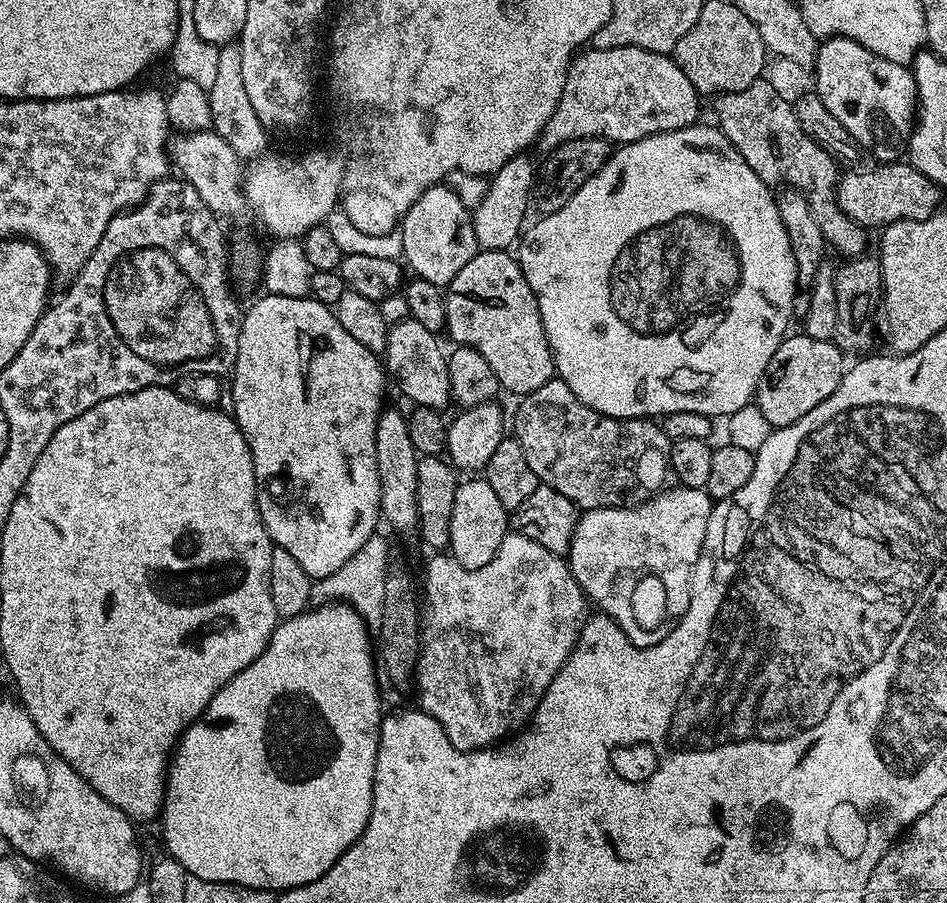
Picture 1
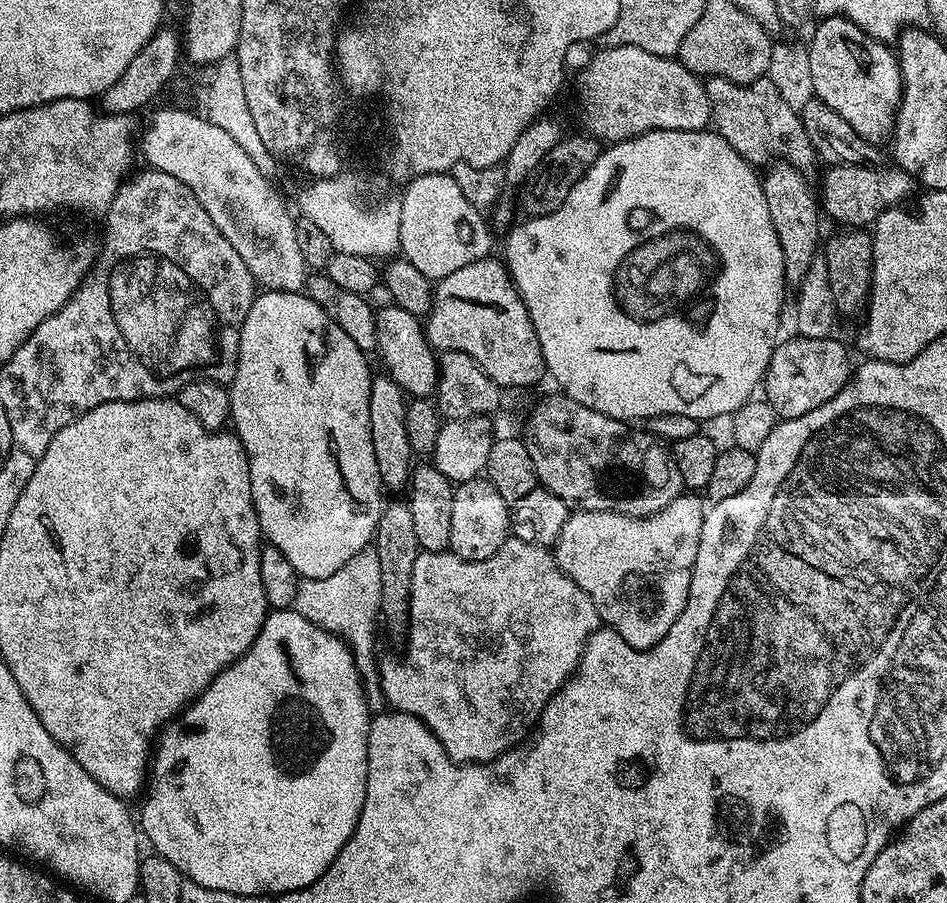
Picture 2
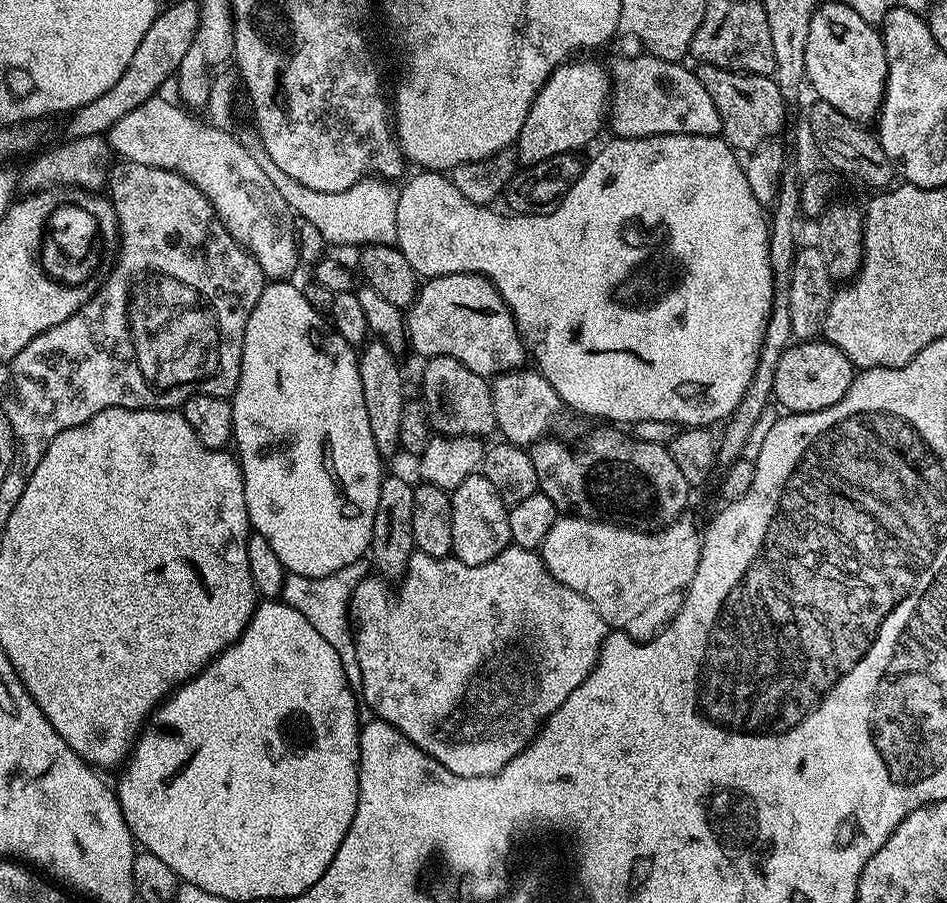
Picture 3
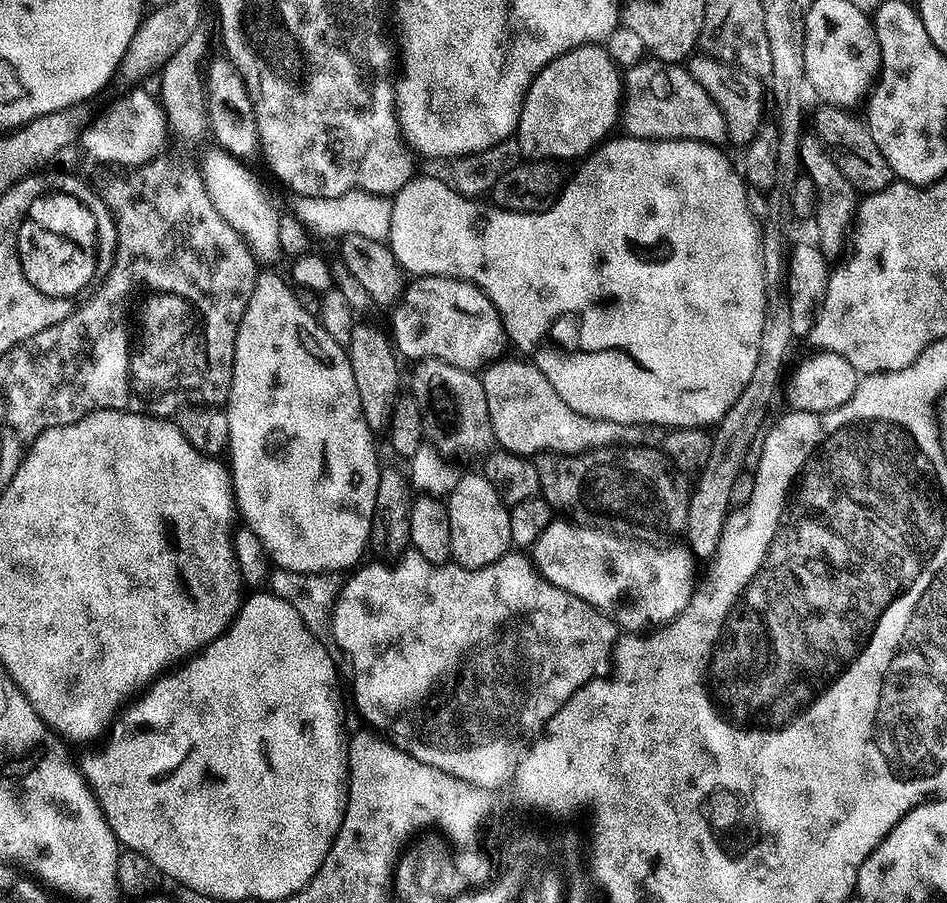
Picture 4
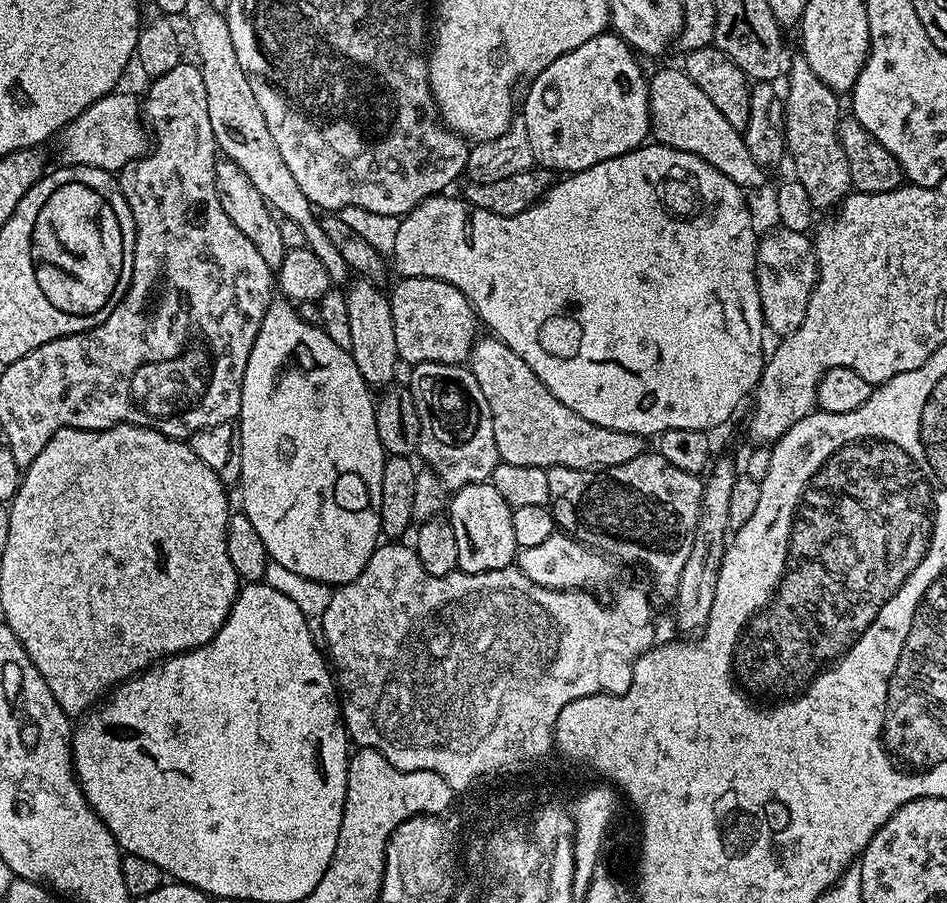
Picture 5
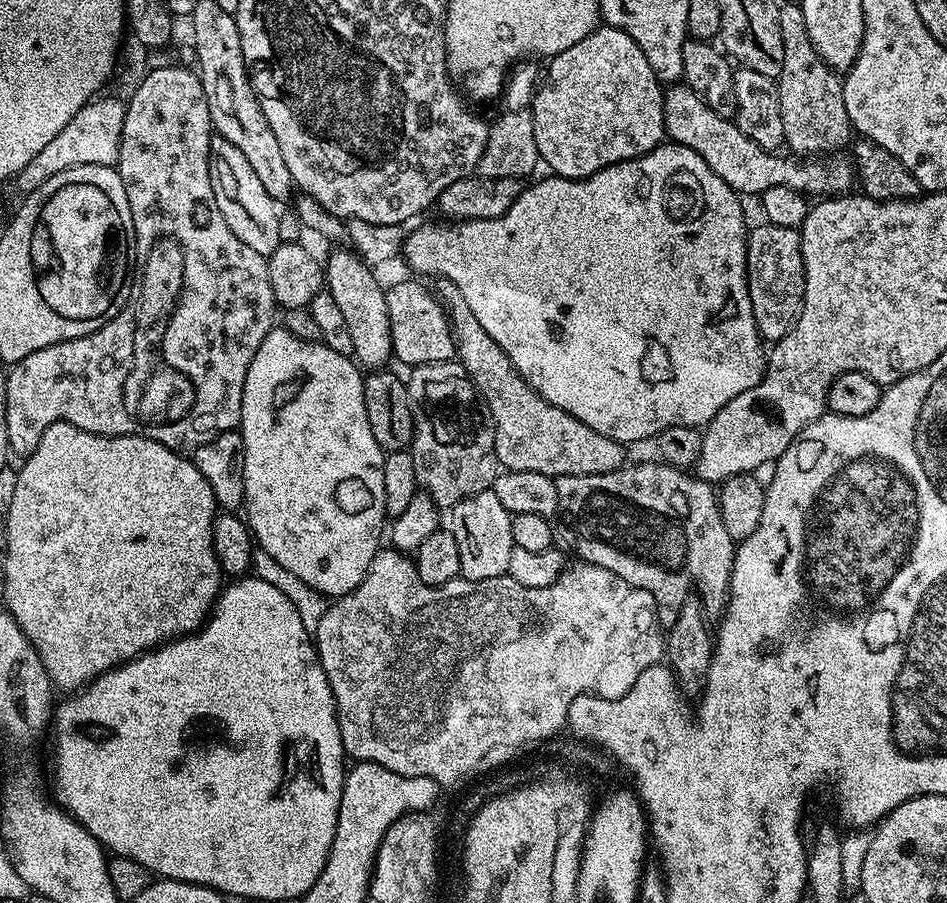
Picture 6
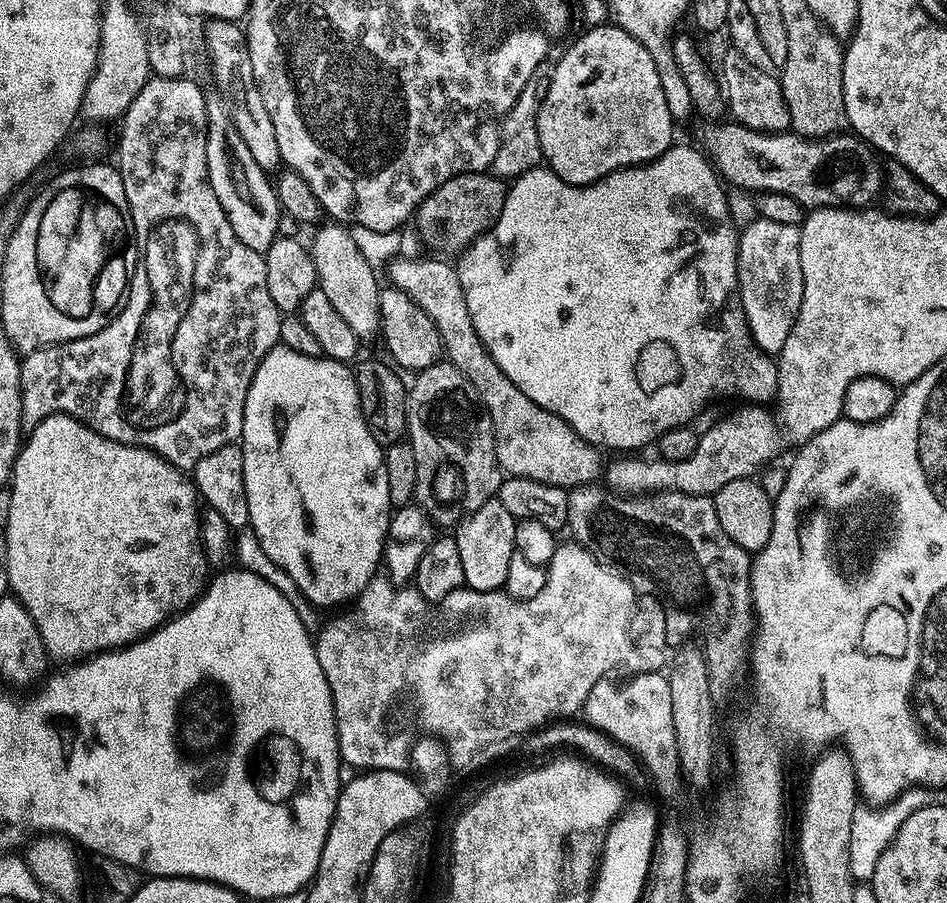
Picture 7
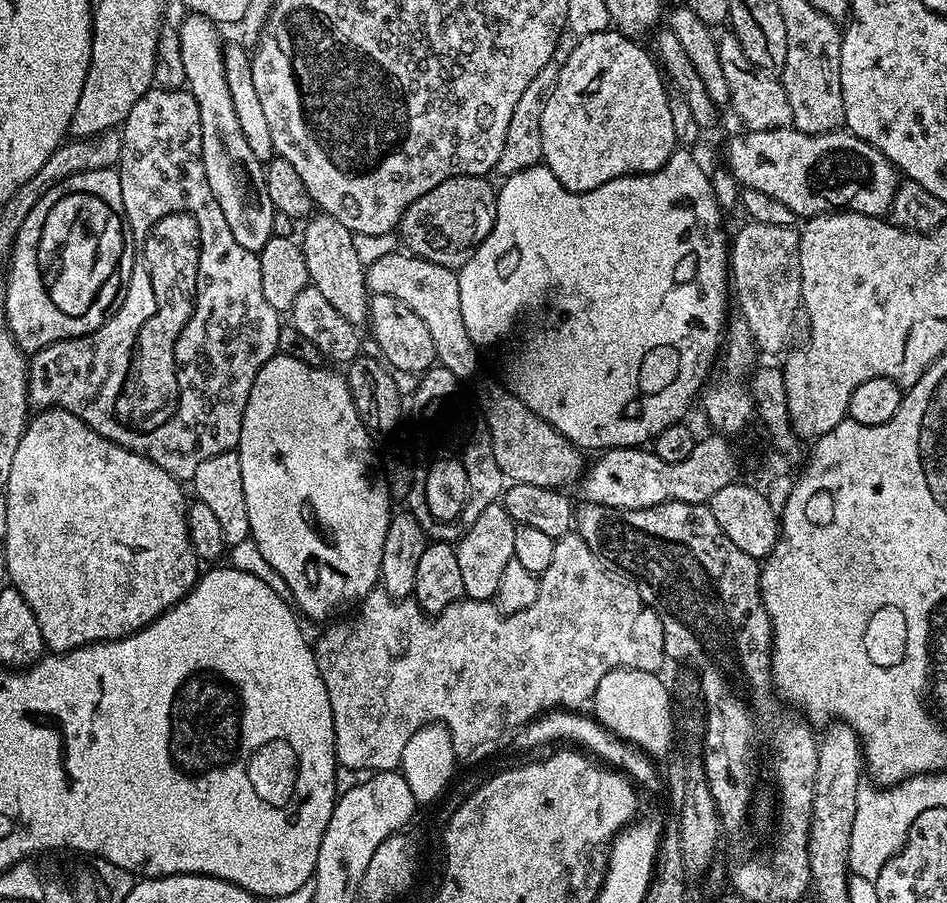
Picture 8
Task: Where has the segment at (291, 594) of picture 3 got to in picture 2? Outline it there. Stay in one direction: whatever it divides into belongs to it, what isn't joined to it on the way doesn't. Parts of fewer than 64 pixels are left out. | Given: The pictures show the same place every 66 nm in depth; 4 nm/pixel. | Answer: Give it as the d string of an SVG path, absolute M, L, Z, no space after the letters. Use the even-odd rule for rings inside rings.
M368 545L364 547L362 550L357 552L357 554L354 554L353 558L350 558L350 562L346 562L345 566L342 566L341 570L336 570L332 574L330 574L327 578L320 578L320 579L306 579L302 578L301 582L298 586L298 590L295 591L295 602L293 604L292 610L300 615L302 617L306 618L307 621L311 622L314 625L318 625L320 628L325 629L328 632L332 632L338 636L342 640L344 640L345 644L348 645L352 652L352 657L355 658L355 664L356 668L360 672L361 679L367 683L365 687L365 695L368 697L368 699L371 700L370 704L373 709L376 710L382 710L387 707L387 701L384 698L384 692L381 690L379 677L380 677L380 670L377 670L376 668L376 624L378 628L378 623L380 620L380 606L381 606L381 594L382 594L382 569L380 569L379 565L379 557L378 552L376 550L375 545Z

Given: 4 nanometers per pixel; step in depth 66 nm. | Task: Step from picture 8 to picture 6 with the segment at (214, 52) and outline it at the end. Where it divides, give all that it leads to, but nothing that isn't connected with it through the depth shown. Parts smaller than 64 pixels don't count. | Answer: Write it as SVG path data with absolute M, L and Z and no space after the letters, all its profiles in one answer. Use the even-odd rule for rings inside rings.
M213 135L210 158L211 186L227 226L250 250L255 250L265 258L272 256L282 243L280 218L277 201L266 192L254 168L244 157L244 153L220 135Z

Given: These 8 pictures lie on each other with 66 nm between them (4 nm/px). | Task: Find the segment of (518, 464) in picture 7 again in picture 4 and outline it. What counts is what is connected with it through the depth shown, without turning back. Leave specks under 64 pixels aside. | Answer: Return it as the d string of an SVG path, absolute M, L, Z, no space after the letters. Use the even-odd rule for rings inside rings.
M497 358L483 369L480 385L490 410L492 439L503 451L535 458L557 452L560 456L578 456L601 450L620 448L660 448L665 429L658 424L623 424L578 414L550 386L550 378L527 359Z

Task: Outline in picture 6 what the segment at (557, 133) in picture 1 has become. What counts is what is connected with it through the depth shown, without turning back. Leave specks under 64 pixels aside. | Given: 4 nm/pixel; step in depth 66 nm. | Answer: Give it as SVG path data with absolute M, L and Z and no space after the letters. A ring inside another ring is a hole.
M683 82L673 83L664 93L664 131L671 143L694 150L694 154L698 154L698 158L702 158L702 162L737 194L759 194L770 190L770 186L790 186L808 198L831 198L847 193L851 189L848 187L854 184L854 164L849 157L847 160L847 155L787 160L783 154L758 146L729 117L710 110L703 98Z

